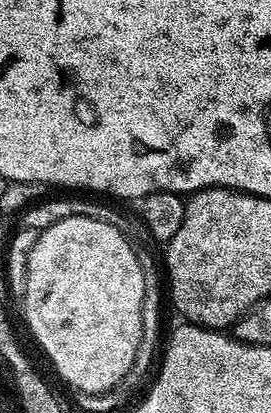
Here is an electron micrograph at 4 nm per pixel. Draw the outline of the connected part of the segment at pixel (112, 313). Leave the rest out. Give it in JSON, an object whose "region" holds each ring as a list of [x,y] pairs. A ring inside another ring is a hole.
{"region":[[[71,217],[58,219],[50,227],[39,230],[35,234],[36,242],[31,242],[27,250],[30,255],[30,267],[25,271],[28,281],[28,321],[36,332],[36,337],[43,342],[45,350],[50,352],[50,365],[56,368],[56,373],[68,385],[73,385],[73,390],[82,393],[106,393],[116,388],[120,380],[130,371],[134,359],[138,355],[138,343],[142,339],[142,311],[144,310],[144,270],[140,265],[140,257],[132,250],[130,242],[124,238],[125,230],[118,225],[111,225],[102,219],[93,217]]]}

